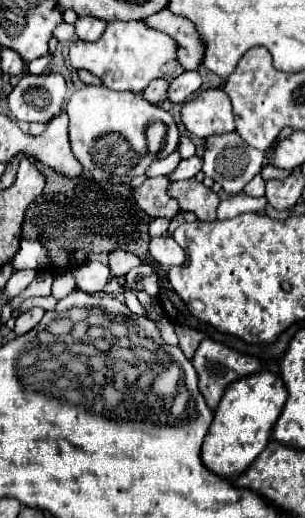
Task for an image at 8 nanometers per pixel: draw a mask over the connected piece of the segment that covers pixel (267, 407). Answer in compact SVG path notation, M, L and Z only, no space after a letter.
M261 370L257 374L251 374L249 378L241 378L225 390L219 408L215 410L213 424L209 428L209 434L205 436L201 460L203 464L221 478L235 478L243 474L251 462L265 450L273 424L277 422L283 404L287 400L287 388L285 382L267 370Z

